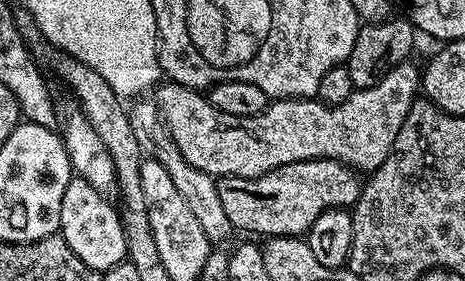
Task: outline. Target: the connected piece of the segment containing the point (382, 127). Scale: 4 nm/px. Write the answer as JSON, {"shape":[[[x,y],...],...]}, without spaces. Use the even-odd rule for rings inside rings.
{"shape":[[[411,61],[398,63],[392,71],[385,73],[381,81],[377,81],[377,85],[352,91],[351,96],[336,107],[320,103],[315,97],[277,99],[268,102],[267,108],[259,115],[233,117],[229,113],[221,113],[221,109],[213,106],[210,98],[196,88],[183,87],[179,83],[170,81],[160,82],[154,88],[153,102],[158,105],[163,124],[169,129],[173,141],[177,141],[177,149],[181,149],[185,161],[189,161],[193,169],[201,169],[219,179],[261,177],[275,167],[306,159],[335,159],[347,167],[354,167],[356,172],[370,173],[379,168],[389,157],[393,141],[397,141],[397,133],[401,133],[401,125],[417,98],[417,92],[421,87],[421,71],[413,64]]]}

